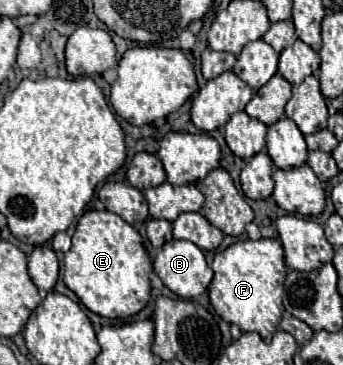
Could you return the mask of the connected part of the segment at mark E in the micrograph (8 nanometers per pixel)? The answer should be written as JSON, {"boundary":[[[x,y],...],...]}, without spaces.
{"boundary":[[[87,211],[75,229],[73,245],[65,253],[65,285],[79,301],[101,317],[131,317],[149,301],[149,275],[153,263],[143,247],[141,235],[111,211]]]}

